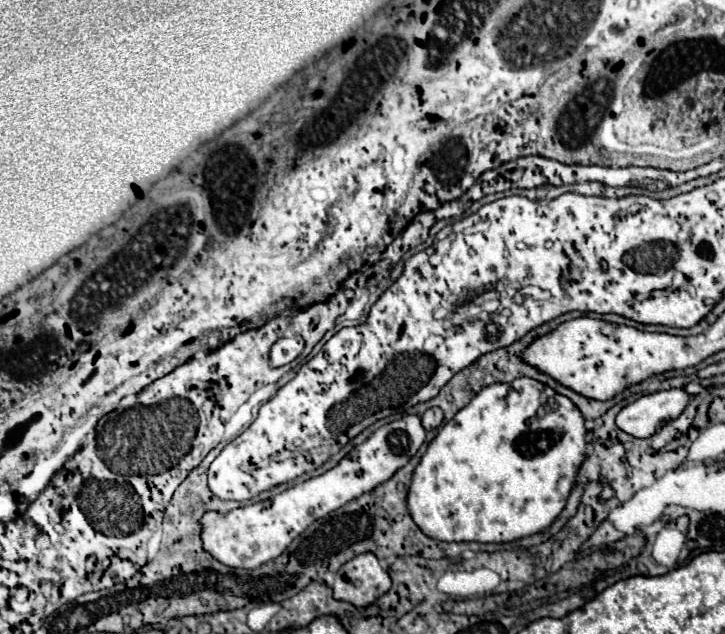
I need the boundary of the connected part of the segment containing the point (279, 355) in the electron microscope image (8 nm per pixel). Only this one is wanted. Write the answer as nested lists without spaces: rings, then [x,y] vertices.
[[[288,335],[278,339],[270,351],[272,367],[282,367],[292,363],[302,353],[302,349],[304,349],[304,339],[300,339],[300,335]]]

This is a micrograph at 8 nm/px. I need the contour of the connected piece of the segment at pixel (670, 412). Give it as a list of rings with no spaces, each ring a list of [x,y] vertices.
[[[684,389],[642,395],[618,413],[616,425],[632,437],[650,437],[660,431],[664,423],[680,417],[688,403],[690,395]]]

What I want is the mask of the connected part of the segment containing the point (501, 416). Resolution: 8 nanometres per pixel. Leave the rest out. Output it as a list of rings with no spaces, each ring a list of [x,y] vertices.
[[[530,377],[488,385],[428,445],[408,491],[410,515],[424,535],[446,543],[508,543],[542,533],[566,507],[578,469],[586,457],[584,433],[580,409],[548,385]]]

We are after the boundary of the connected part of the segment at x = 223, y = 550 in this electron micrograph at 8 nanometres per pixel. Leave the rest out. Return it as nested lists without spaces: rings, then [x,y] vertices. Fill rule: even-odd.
[[[406,415],[398,421],[392,421],[378,431],[374,431],[368,441],[352,449],[334,469],[324,475],[312,477],[300,485],[294,485],[278,493],[270,501],[250,503],[246,507],[232,509],[226,515],[206,513],[202,517],[202,541],[204,549],[220,563],[240,569],[256,569],[266,561],[276,559],[284,549],[314,521],[326,517],[328,513],[340,509],[352,499],[376,489],[380,483],[388,481],[404,463],[408,463],[420,445],[424,443],[426,433],[422,429],[418,415]]]

